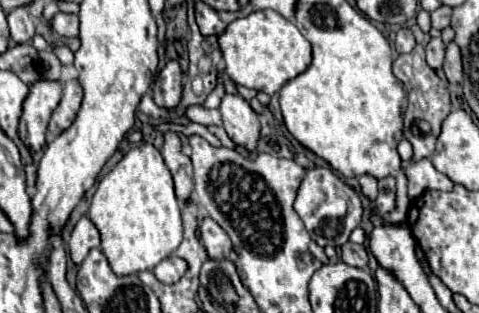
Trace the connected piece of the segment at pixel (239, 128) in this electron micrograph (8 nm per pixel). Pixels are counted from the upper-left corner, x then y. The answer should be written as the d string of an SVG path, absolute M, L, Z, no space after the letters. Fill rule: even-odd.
M226 93L220 103L220 113L228 137L240 147L254 149L260 139L260 121L248 101L238 93Z

